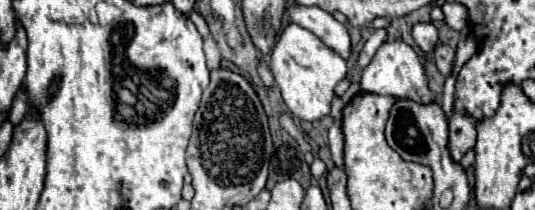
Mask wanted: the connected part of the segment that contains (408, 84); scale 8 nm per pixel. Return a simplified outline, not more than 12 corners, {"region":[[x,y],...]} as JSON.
{"region":[[402,40],[384,42],[362,70],[372,94],[432,100],[422,60]]}

